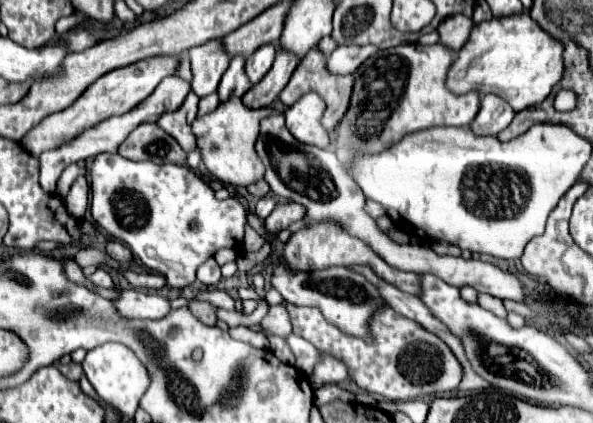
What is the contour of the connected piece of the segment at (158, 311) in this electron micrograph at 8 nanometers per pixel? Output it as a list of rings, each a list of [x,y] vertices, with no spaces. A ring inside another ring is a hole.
[[[130,288],[119,292],[118,299],[114,299],[114,309],[124,319],[162,319],[170,313],[168,297],[152,293],[147,295]]]

